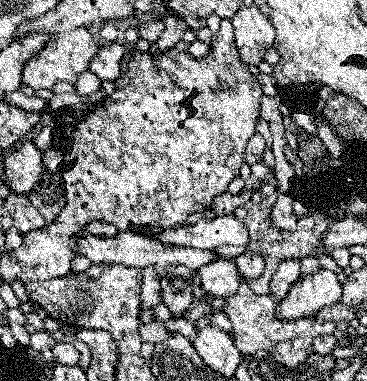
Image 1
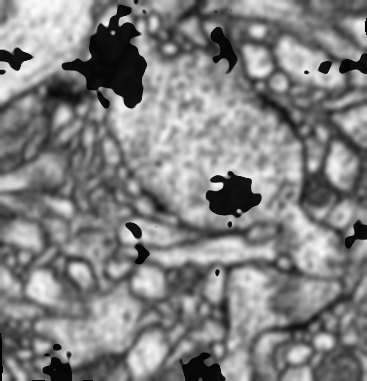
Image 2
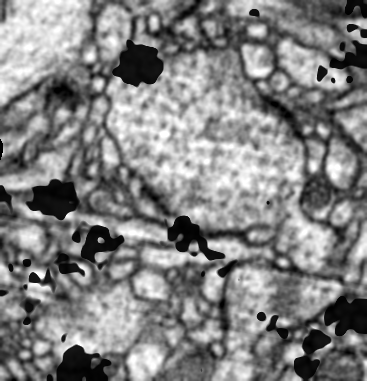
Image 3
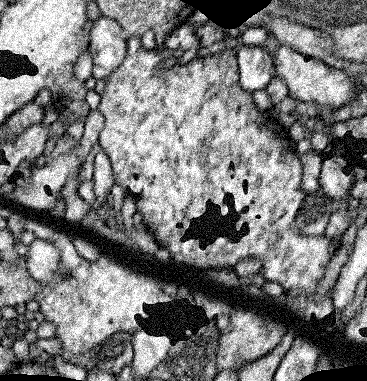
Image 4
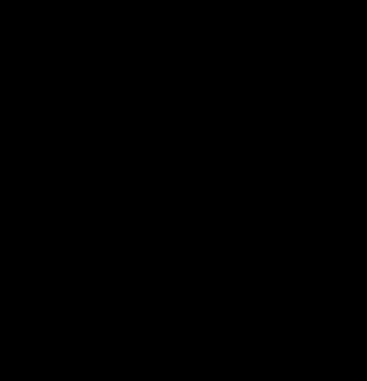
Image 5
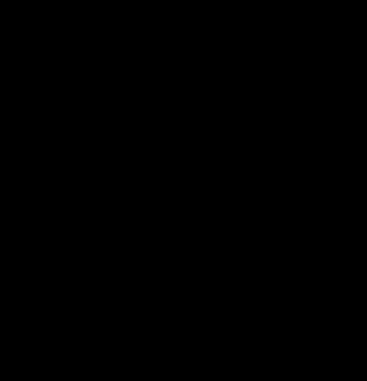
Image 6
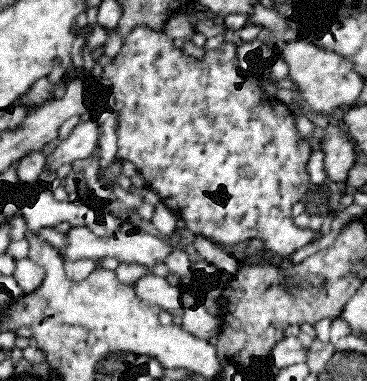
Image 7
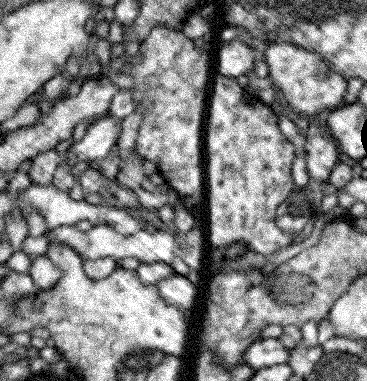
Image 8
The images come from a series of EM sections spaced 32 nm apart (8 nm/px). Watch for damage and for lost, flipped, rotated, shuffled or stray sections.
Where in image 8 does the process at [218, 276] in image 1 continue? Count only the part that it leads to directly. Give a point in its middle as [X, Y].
[178, 291]

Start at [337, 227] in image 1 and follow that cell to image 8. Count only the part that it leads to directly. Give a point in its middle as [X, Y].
[95, 322]

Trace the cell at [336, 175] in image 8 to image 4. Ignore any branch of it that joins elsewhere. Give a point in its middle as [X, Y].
[365, 190]

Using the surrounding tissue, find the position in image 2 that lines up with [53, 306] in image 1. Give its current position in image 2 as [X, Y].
[313, 306]

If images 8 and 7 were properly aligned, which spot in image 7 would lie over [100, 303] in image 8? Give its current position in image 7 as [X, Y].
[80, 304]

